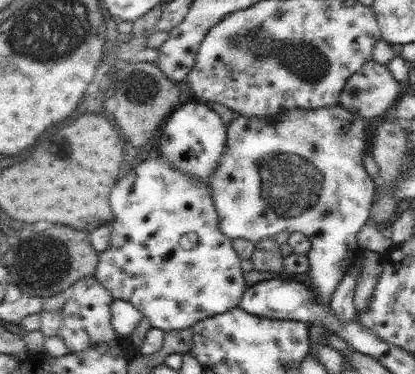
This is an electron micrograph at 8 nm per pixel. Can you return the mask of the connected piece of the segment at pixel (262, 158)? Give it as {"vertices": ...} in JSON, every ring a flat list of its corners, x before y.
{"vertices":[[335,105,332,107,323,107,319,110,303,110,296,108,295,110,286,111,278,118,246,118,235,114,232,122,227,125,226,149,218,161,218,167,212,175,210,175,210,191,214,201,215,210,218,214,218,228,222,230,222,234,226,234,228,238,246,238,253,243,261,241,266,237,273,237,274,234,287,230,288,232,298,231,310,237,310,250,307,252,308,262,310,263,310,289,314,291,314,299,318,299,320,303,330,305,330,297,336,291,338,283,342,282,342,277,346,275,346,271,350,269,350,265,354,263,354,259,360,253,358,246,357,234,368,218,371,218,371,207,375,200,376,182,364,168,363,156,369,153,369,130,366,125,366,118,360,118,358,114,342,109,342,106]]}

